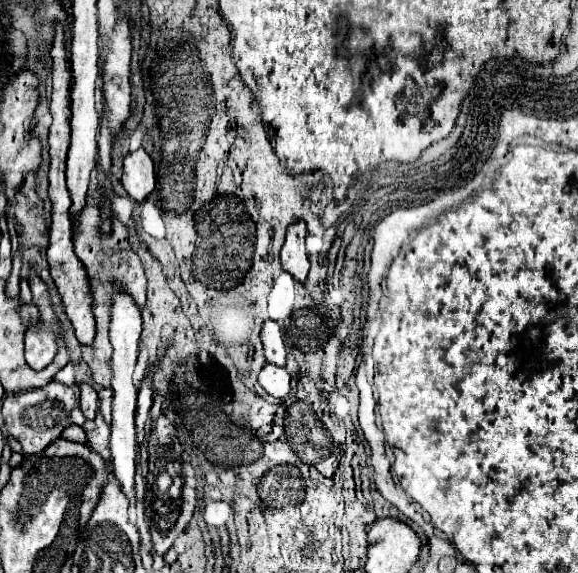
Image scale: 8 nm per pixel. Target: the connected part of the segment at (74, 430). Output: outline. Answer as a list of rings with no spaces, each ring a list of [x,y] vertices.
[[[69,425],[63,433],[61,433],[63,439],[69,439],[69,441],[75,441],[78,443],[85,443],[86,434],[84,429],[79,425]]]

